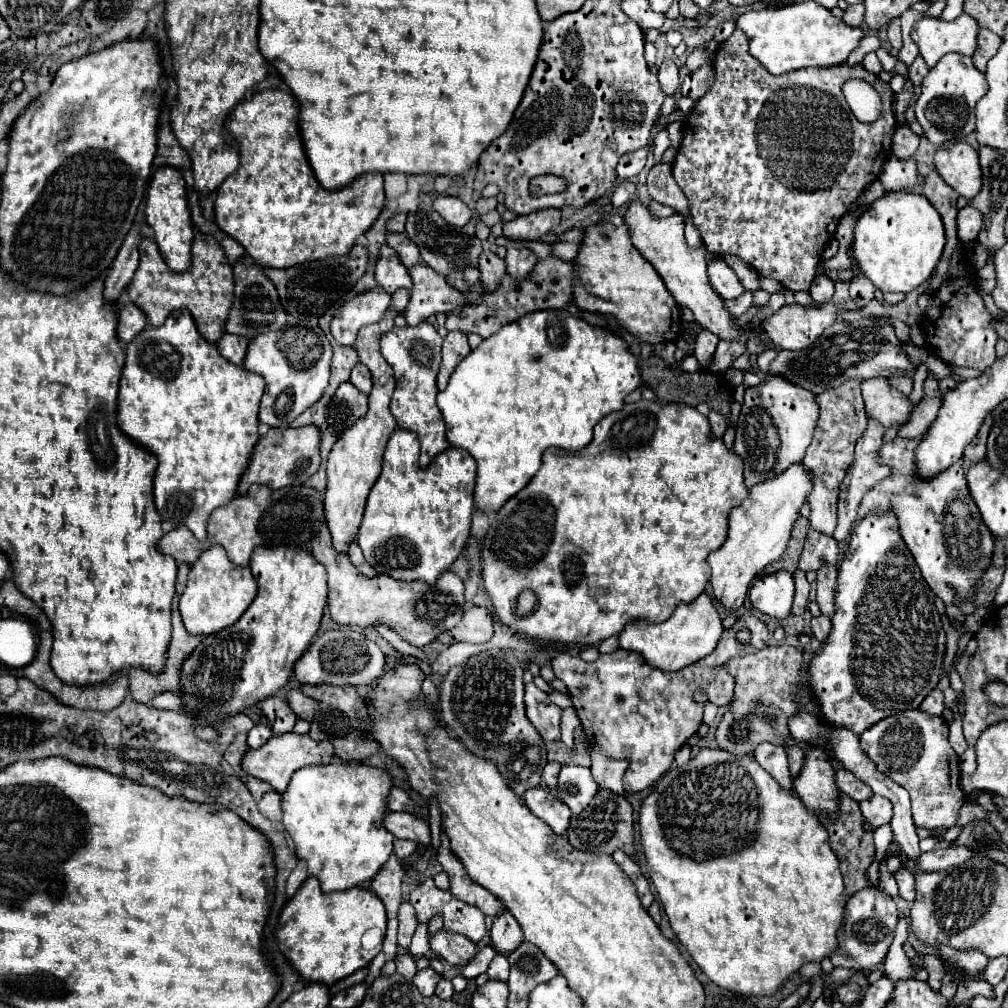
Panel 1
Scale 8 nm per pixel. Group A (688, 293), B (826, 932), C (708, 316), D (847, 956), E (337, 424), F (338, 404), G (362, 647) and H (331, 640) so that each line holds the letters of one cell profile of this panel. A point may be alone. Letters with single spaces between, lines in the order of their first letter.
A C
B
D
E F
G H

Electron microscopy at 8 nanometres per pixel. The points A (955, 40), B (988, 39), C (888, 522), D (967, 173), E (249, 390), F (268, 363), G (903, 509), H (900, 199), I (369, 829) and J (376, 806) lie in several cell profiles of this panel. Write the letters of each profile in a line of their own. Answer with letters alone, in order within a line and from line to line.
A
B
C
D
E
F
G
H
I J

